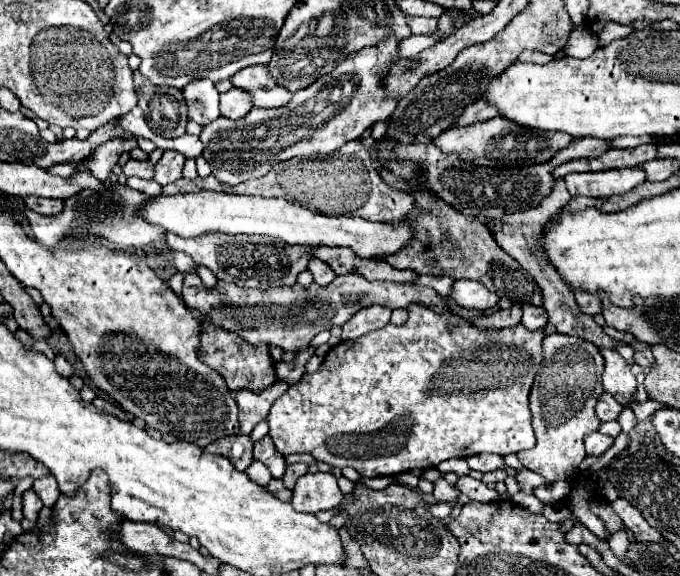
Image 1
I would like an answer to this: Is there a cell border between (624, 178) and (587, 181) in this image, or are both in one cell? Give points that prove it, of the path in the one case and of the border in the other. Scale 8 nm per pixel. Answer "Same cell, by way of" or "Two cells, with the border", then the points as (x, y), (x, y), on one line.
Same cell, by way of (610, 181), (590, 178)

